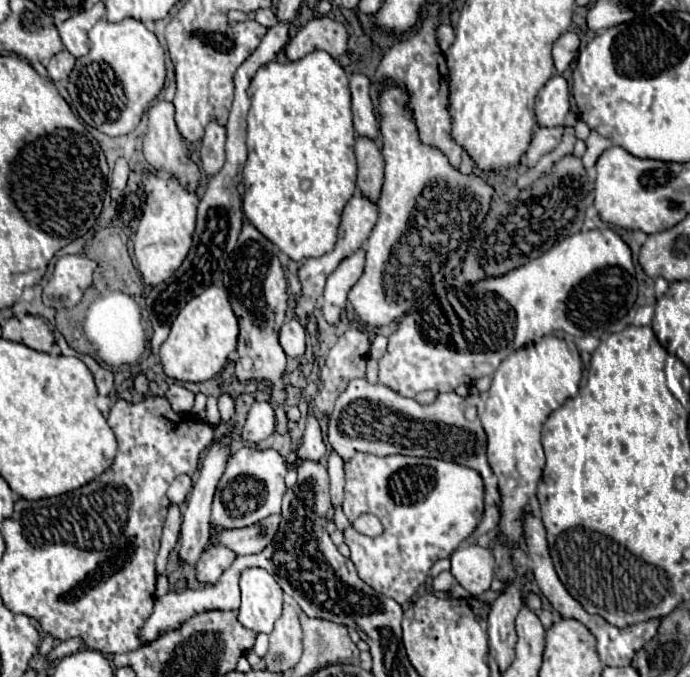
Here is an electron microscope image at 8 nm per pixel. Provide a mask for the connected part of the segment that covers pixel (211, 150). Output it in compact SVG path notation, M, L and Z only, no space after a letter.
M210 122L206 126L206 134L202 138L202 148L200 148L202 166L204 166L204 172L208 176L218 174L222 170L222 166L224 166L224 160L226 160L224 142L226 142L224 126L220 126L216 122Z

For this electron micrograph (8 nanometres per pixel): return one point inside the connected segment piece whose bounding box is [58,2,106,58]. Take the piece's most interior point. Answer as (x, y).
(74, 32)

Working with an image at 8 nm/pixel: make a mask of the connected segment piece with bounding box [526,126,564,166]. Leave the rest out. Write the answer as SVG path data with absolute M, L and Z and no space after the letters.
M540 126L540 128L536 128L532 144L526 152L526 164L534 166L540 160L540 156L548 154L548 150L554 150L562 138L562 132L564 132L562 126L554 126L554 128Z

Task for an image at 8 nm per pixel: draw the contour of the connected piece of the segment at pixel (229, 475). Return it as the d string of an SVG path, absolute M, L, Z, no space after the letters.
M248 446L240 448L230 456L224 476L218 482L210 522L218 528L244 528L260 522L270 514L278 514L282 496L286 494L284 476L286 462L276 450L258 450Z

